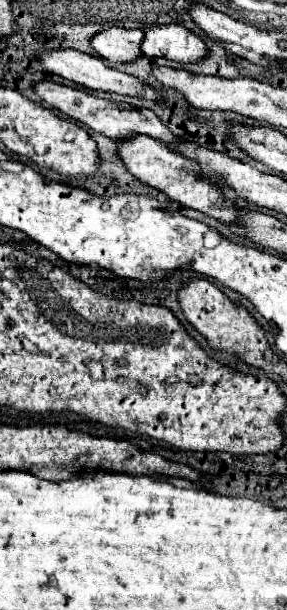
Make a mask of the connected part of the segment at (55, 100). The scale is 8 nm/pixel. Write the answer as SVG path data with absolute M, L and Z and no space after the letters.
M37 82L35 84L35 94L39 96L39 100L43 100L47 106L61 110L63 114L67 114L69 118L81 122L83 126L87 126L93 132L99 132L111 140L119 140L125 142L127 138L133 138L135 134L145 134L149 138L155 138L163 144L171 144L171 142L181 142L181 138L177 138L151 110L137 110L129 104L119 104L113 100L103 100L97 98L93 94L87 94L79 88L69 88L69 86L61 86L55 82Z

